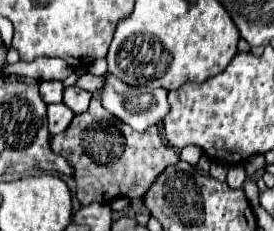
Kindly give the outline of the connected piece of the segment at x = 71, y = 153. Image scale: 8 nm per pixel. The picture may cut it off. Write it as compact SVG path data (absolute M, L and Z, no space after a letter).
M93 97L91 99L91 105L85 113L81 115L75 115L71 125L59 133L59 135L53 135L51 137L51 149L53 153L57 155L63 155L73 167L75 167L75 183L77 183L77 199L81 205L89 205L93 201L99 201L99 203L111 203L113 199L117 197L143 197L147 193L147 189L151 189L151 185L155 183L155 179L163 173L165 167L169 165L175 165L179 161L177 153L167 147L167 153L159 153L159 145L165 145L161 141L161 135L159 135L159 129L157 127L149 127L145 129L143 133L139 131L133 131L129 125L121 123L117 117L113 117L111 113L107 113L101 105L99 105L99 99Z

